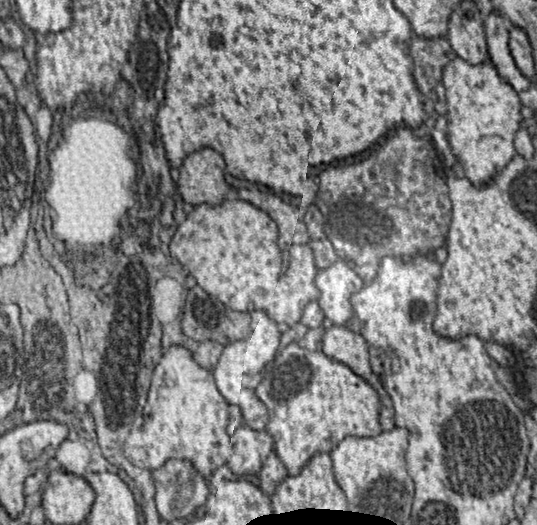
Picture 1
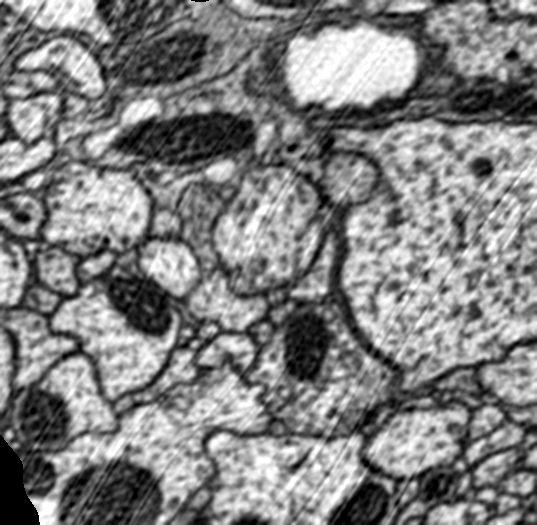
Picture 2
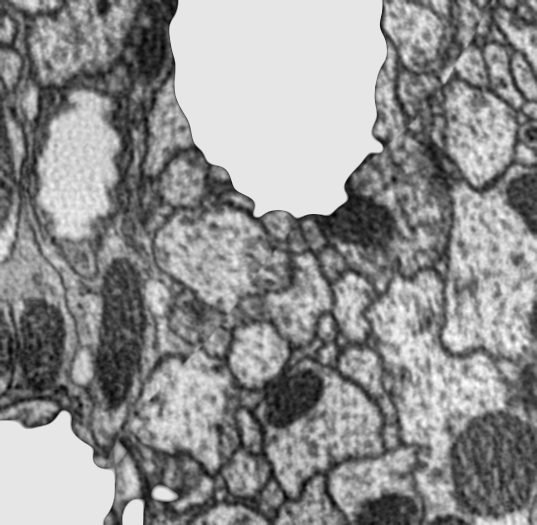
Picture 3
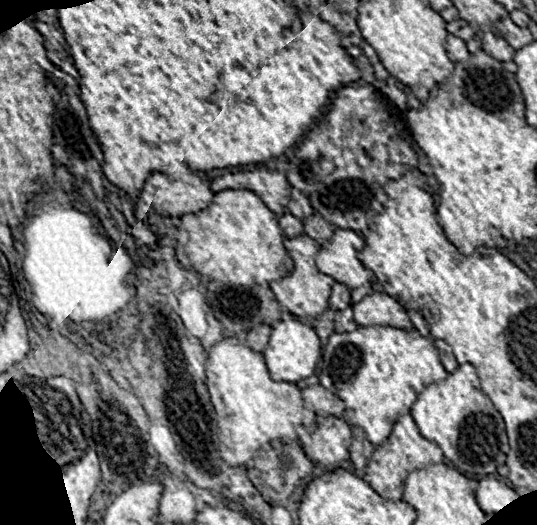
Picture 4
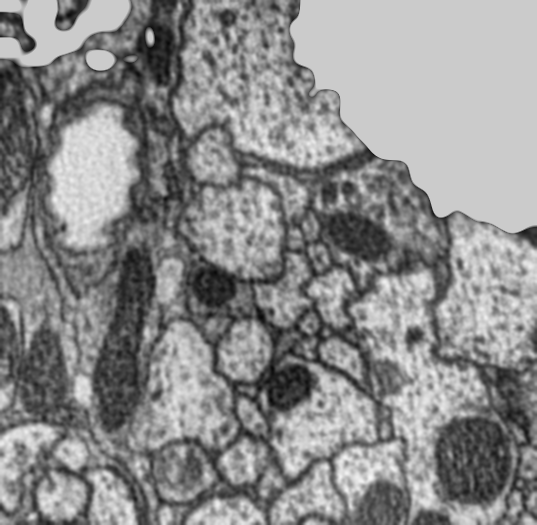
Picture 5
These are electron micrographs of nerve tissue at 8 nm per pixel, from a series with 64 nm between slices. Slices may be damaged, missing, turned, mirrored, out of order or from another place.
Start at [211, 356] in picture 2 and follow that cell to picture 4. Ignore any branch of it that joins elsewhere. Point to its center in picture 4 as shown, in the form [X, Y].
[337, 257]

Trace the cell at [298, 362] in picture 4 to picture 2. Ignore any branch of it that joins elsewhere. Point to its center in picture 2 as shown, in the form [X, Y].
[172, 269]

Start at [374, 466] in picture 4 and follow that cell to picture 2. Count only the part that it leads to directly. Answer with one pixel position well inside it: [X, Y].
[36, 347]

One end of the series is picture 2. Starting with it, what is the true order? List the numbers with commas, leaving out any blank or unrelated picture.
2, 3, 1, 5, 4

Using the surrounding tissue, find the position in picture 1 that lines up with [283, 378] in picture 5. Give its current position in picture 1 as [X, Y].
[285, 367]

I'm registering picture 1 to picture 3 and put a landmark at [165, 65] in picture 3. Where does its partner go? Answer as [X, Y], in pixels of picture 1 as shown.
[162, 72]

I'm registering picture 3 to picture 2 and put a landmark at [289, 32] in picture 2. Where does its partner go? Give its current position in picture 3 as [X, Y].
[36, 209]

